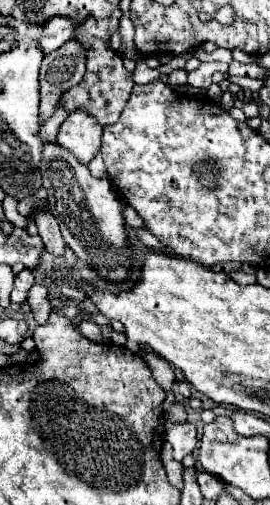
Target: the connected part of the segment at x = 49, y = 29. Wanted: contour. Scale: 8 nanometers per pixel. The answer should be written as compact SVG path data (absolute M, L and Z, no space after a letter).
M50 19L44 25L44 33L38 39L38 47L42 49L44 55L56 51L58 47L62 47L68 39L72 39L74 33L74 23L70 19Z

